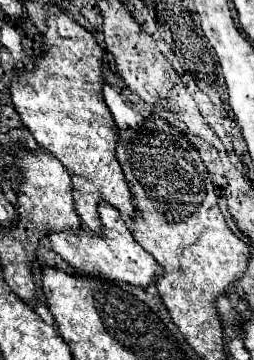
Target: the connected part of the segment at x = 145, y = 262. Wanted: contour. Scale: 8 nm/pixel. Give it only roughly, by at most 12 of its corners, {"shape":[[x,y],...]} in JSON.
{"shape":[[98,202],[102,234],[48,232],[76,270],[146,288],[162,274],[120,212]]}

